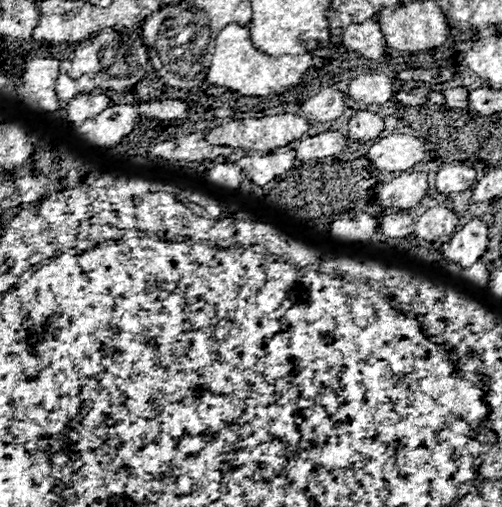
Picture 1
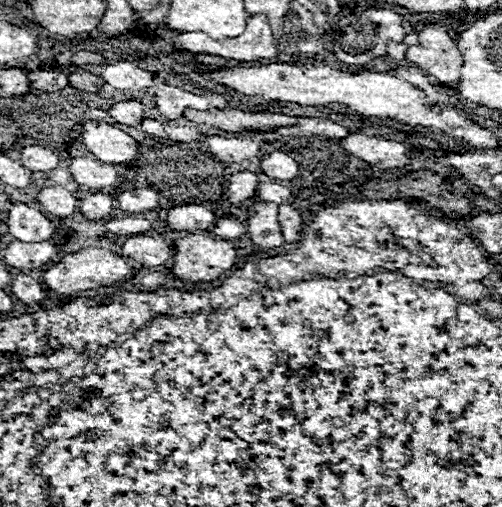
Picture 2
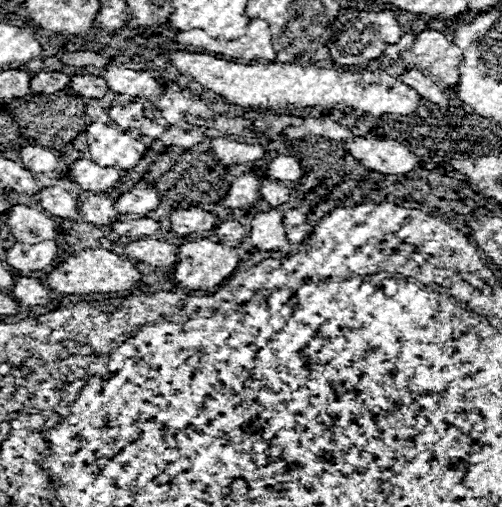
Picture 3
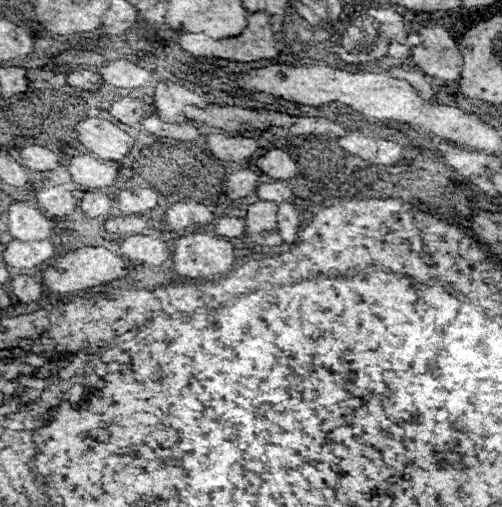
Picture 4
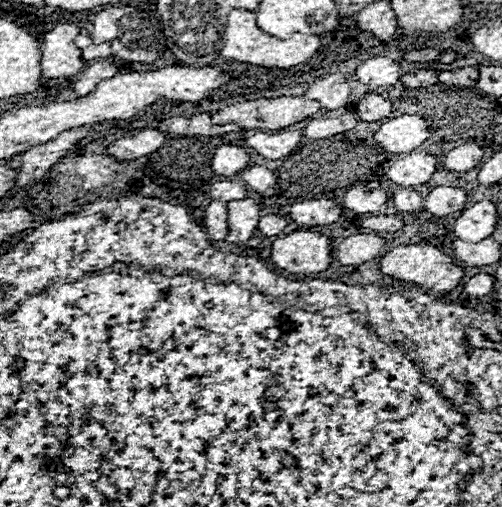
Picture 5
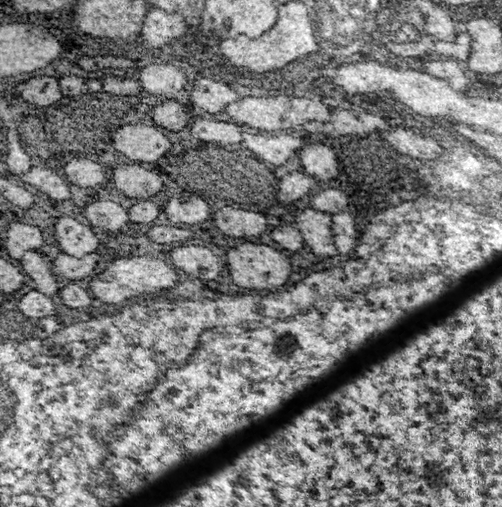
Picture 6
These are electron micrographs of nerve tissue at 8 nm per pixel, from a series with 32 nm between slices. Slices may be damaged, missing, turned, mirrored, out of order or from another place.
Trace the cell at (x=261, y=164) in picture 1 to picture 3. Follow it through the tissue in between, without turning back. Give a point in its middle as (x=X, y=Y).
(x=232, y=153)

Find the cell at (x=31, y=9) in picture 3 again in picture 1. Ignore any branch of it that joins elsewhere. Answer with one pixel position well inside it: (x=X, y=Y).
(x=419, y=25)

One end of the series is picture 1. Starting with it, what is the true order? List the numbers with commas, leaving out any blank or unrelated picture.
1, 6, 5, 4, 2, 3

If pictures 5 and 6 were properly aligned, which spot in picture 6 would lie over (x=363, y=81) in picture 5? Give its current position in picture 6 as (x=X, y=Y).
(x=180, y=89)

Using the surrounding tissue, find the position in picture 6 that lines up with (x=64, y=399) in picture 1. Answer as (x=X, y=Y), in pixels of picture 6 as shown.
(x=483, y=367)

